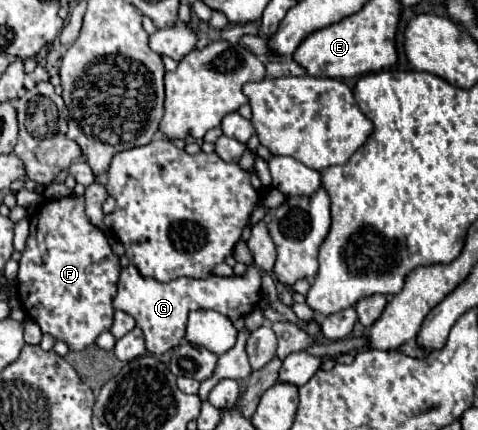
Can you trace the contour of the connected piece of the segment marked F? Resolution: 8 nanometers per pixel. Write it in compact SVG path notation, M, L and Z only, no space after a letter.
M83 197L45 201L31 215L31 233L19 259L17 297L43 333L65 341L71 351L81 351L97 335L109 331L119 273L119 257L111 251L103 231L89 223Z

